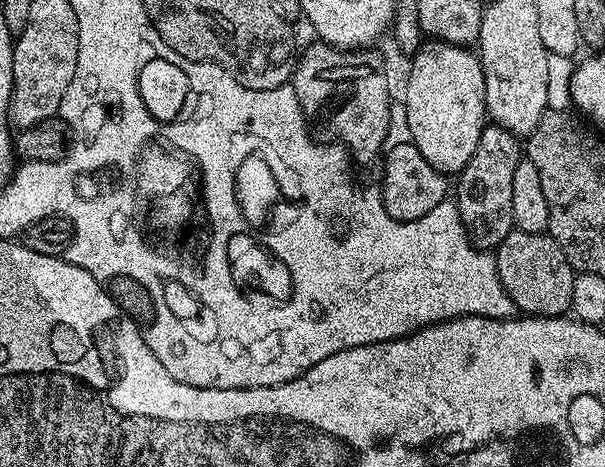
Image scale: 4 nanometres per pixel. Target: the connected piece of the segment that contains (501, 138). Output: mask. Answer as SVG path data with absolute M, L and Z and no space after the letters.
M488 125L476 141L476 150L468 165L457 176L458 212L464 229L475 247L496 249L508 233L515 230L512 217L512 176L516 174L516 165L524 157L524 147L519 136L497 125Z

